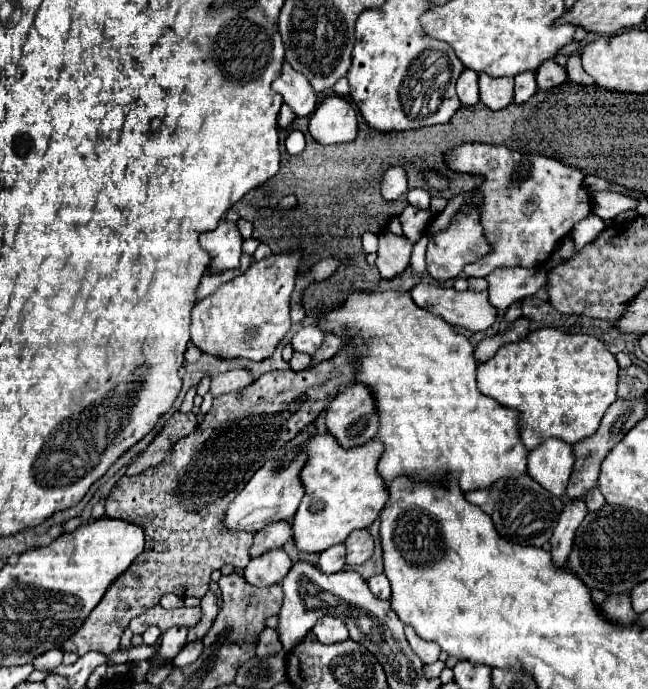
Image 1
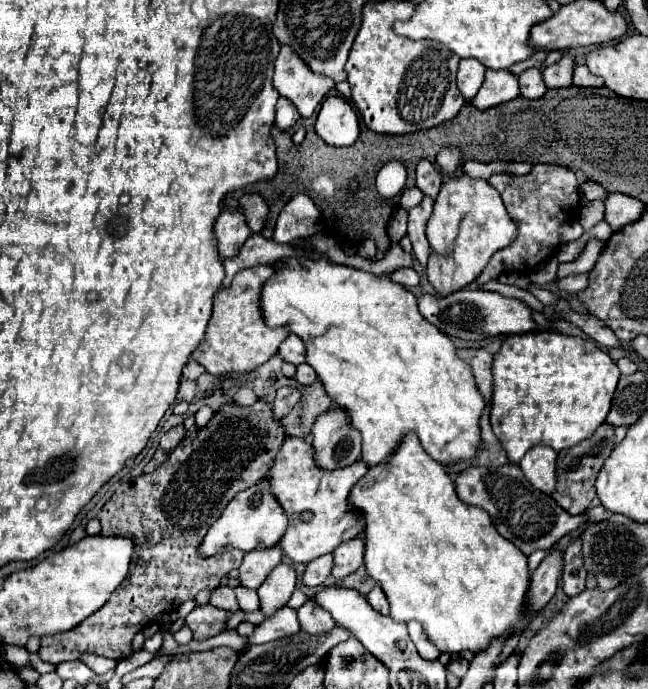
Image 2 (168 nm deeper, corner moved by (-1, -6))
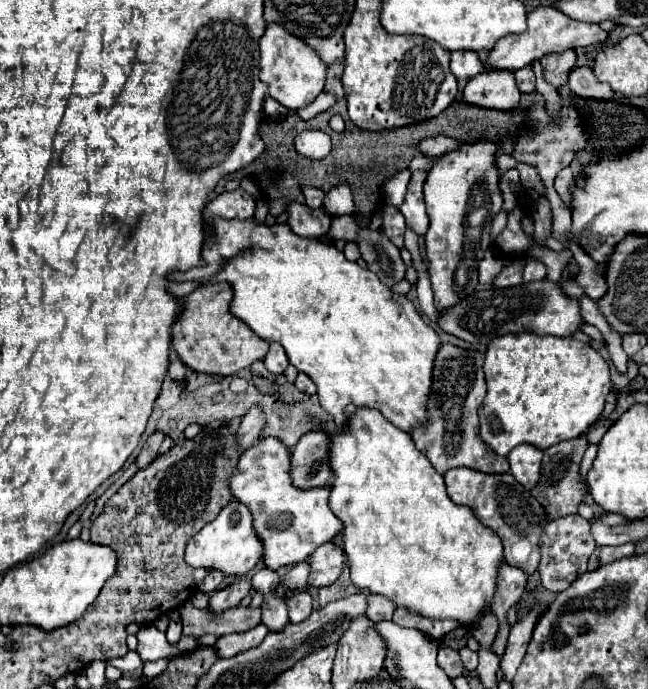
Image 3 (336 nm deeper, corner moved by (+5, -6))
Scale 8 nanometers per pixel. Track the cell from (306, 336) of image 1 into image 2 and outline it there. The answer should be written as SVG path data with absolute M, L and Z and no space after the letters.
M290 334L290 336L280 344L278 354L280 354L280 358L282 358L284 362L290 362L290 364L294 364L294 366L298 366L298 364L302 364L302 362L306 360L306 358L304 358L304 354L306 354L304 342L302 342L296 334Z

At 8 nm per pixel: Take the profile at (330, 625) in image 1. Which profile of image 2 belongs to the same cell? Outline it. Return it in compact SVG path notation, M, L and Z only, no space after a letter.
M306 600L304 606L298 610L298 622L300 622L300 628L310 634L328 632L334 626L334 618L318 604L312 604L312 600Z

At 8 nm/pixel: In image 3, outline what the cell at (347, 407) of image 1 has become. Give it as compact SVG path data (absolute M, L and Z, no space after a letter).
M322 430L306 432L292 450L292 480L298 488L328 486L330 470L330 434Z

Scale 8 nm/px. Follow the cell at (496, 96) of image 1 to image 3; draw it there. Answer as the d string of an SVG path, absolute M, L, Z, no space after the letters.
M510 70L480 72L464 88L464 100L482 108L518 108L522 94Z

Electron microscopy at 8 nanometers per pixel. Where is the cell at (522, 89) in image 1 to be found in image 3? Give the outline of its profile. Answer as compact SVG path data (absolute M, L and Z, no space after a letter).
M524 66L524 68L514 70L514 76L516 76L516 84L522 94L532 94L536 90L536 78L532 72L532 66Z

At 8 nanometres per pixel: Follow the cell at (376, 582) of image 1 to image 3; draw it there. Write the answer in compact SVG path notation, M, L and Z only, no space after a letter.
M366 594L368 600L368 608L366 608L366 618L380 622L380 620L390 620L392 612L394 612L394 604L390 604L388 600L384 600L384 596L378 594Z

